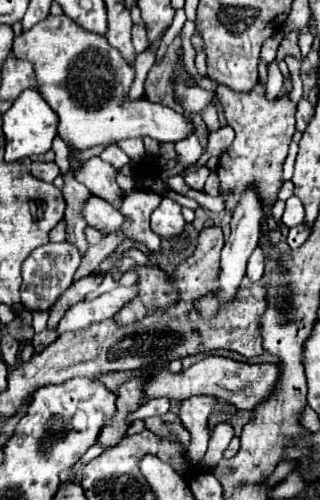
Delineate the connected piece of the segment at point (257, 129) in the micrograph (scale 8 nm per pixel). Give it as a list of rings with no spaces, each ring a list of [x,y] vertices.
[[[219,85],[215,93],[219,103],[223,105],[227,123],[235,129],[235,141],[219,157],[219,167],[217,167],[225,211],[233,213],[241,195],[249,187],[255,189],[263,207],[273,207],[273,203],[277,201],[279,189],[283,185],[281,181],[283,161],[287,157],[287,149],[295,133],[295,105],[289,101],[287,95],[279,97],[277,101],[267,101],[263,85],[255,85],[251,93],[235,93]]]

